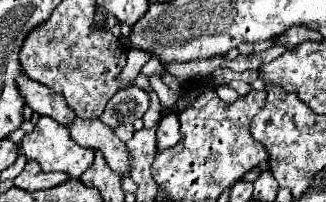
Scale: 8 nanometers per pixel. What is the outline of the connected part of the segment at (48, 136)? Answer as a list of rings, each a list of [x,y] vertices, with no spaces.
[[[41,117],[35,125],[35,129],[31,133],[25,133],[23,141],[21,141],[21,151],[25,153],[27,159],[37,161],[43,171],[63,171],[69,177],[79,177],[83,171],[87,171],[87,167],[91,167],[93,163],[93,149],[85,149],[81,145],[75,143],[75,139],[69,135],[69,129],[55,123],[55,119],[51,117]]]

